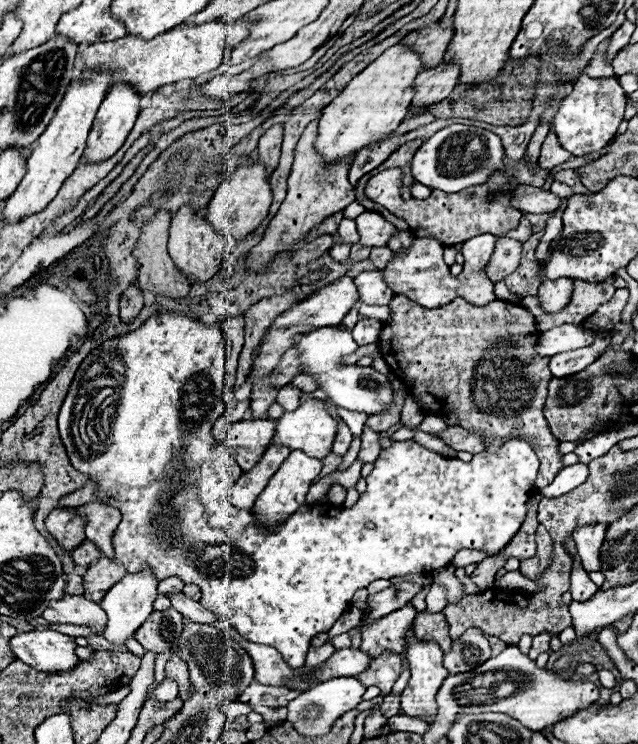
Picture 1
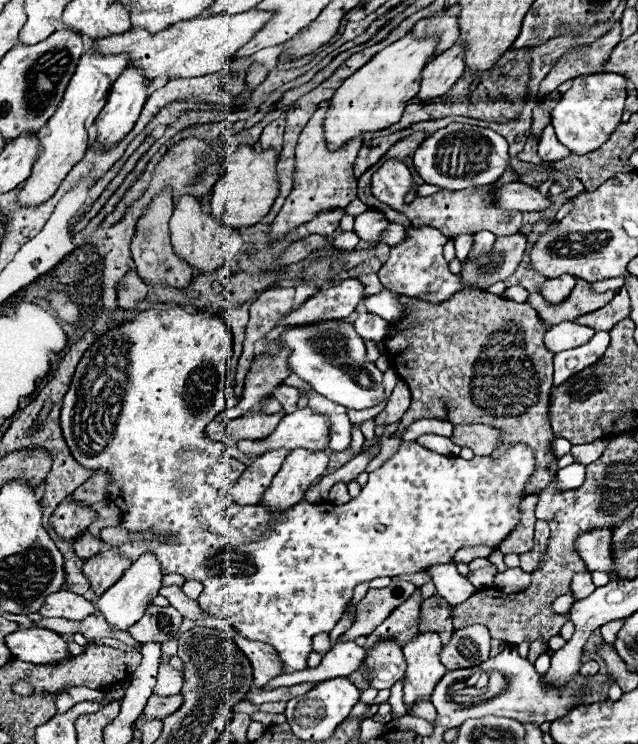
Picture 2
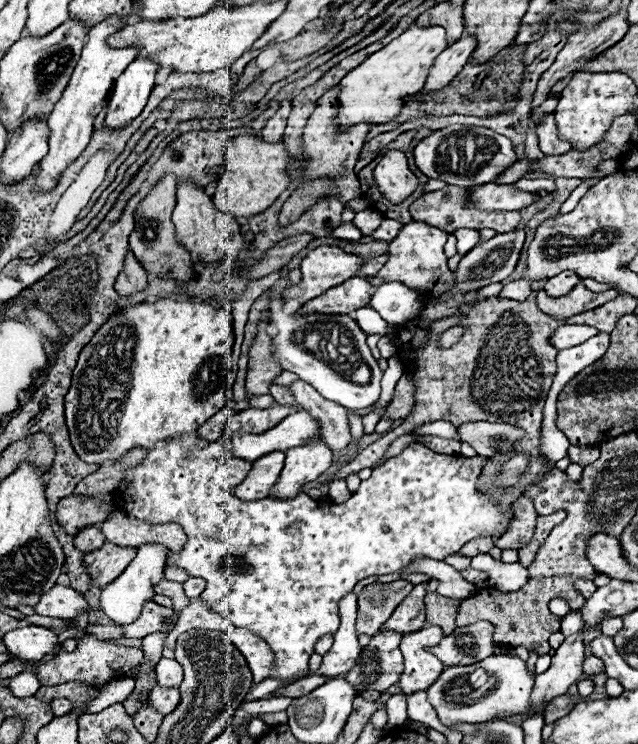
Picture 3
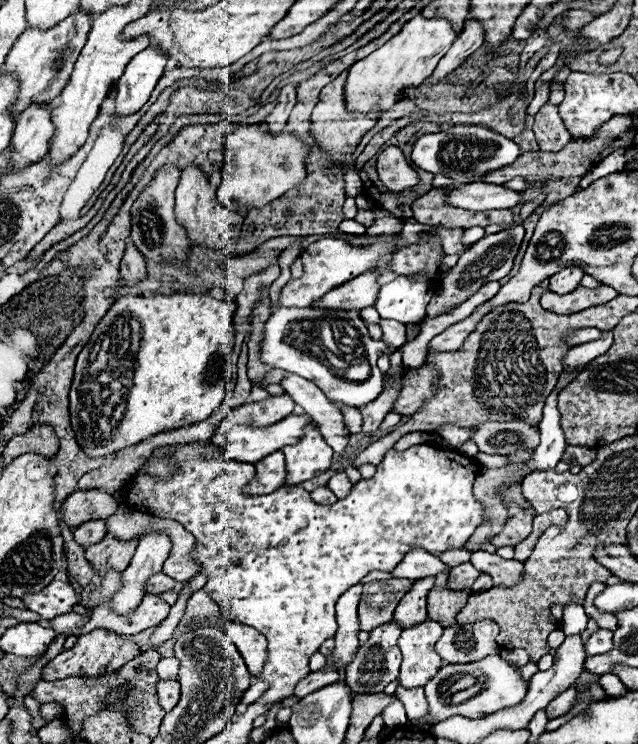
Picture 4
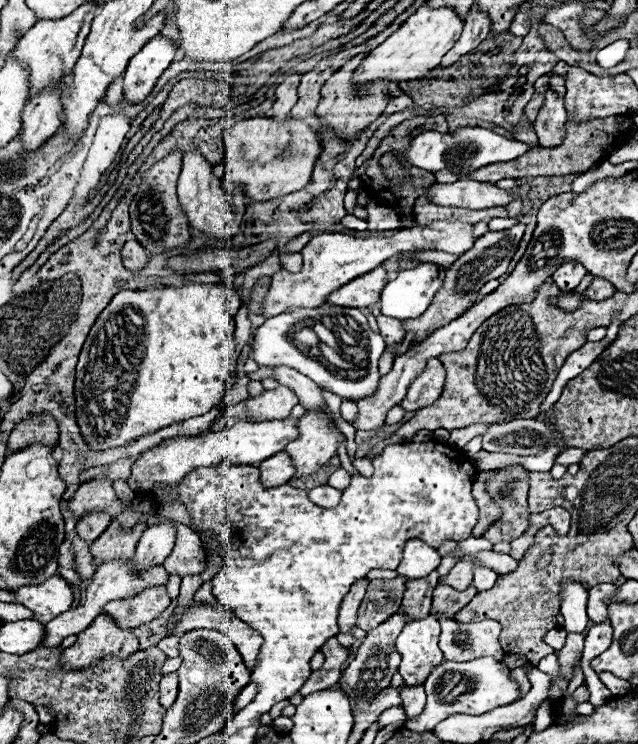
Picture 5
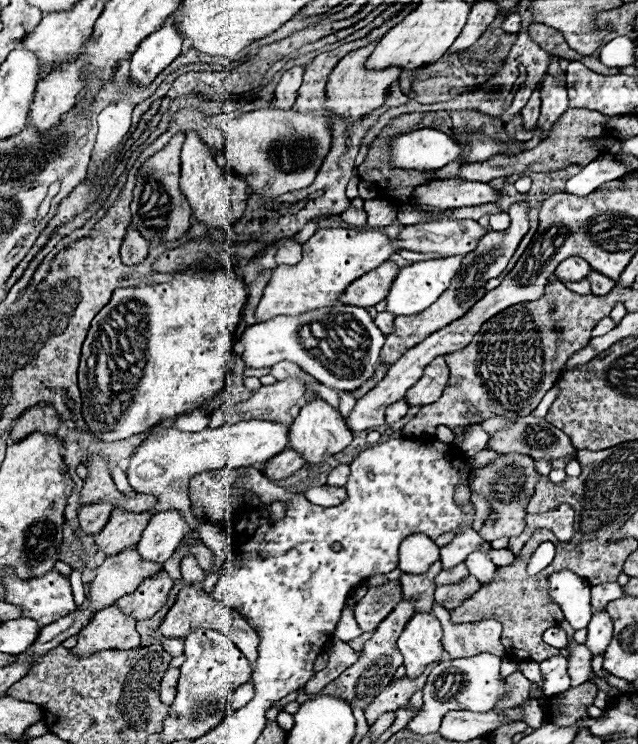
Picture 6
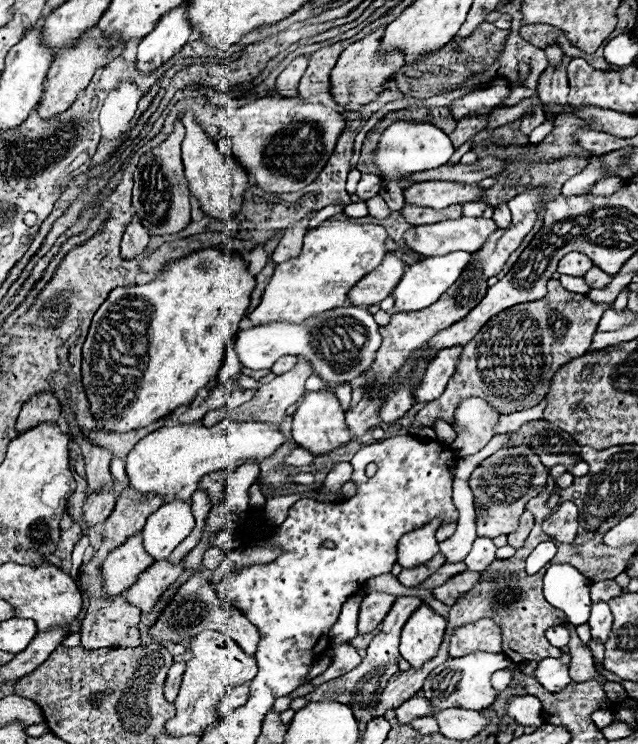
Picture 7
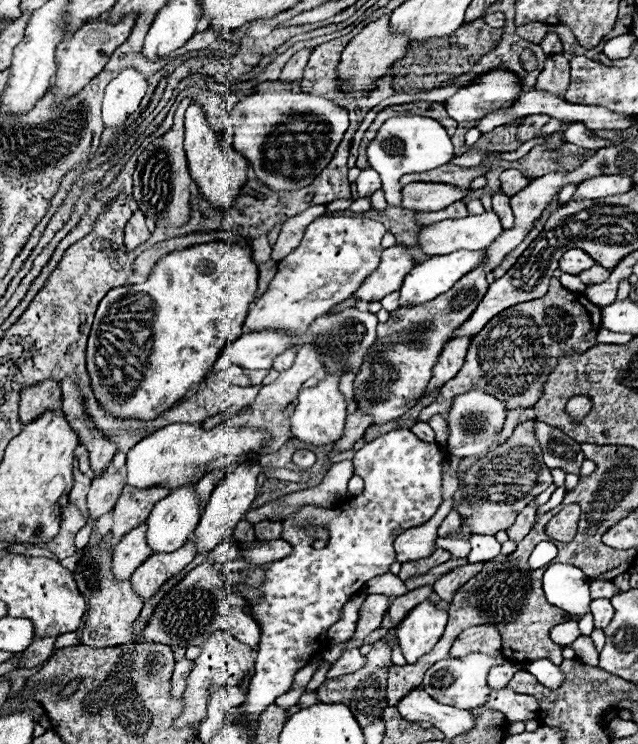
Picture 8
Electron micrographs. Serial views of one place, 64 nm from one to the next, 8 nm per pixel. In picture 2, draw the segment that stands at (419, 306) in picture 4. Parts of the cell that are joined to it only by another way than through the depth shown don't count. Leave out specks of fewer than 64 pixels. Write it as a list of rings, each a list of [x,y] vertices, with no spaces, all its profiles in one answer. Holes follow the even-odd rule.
[[[382,290],[378,296],[370,296],[368,300],[364,300],[364,308],[370,314],[376,314],[388,322],[394,322],[402,318],[402,306],[398,304],[398,298],[400,294]]]

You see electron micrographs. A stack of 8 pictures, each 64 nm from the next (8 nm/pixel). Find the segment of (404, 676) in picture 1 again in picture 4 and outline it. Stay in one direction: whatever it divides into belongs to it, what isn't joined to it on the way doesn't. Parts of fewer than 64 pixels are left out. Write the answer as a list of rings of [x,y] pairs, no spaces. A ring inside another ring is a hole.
[[[394,700],[390,706],[386,706],[382,716],[384,716],[384,724],[388,724],[388,726],[402,726],[408,722],[406,712],[404,712],[404,704],[400,700]]]

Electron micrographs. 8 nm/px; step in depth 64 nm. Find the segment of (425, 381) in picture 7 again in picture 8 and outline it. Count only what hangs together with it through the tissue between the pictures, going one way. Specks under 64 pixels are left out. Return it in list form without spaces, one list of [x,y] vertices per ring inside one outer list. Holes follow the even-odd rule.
[[[456,338],[442,348],[438,364],[432,368],[432,378],[426,386],[424,396],[430,396],[432,392],[440,390],[446,384],[446,380],[450,380],[450,376],[456,376],[458,368],[462,368],[462,360],[466,358],[466,344],[470,344],[470,340],[472,338]]]

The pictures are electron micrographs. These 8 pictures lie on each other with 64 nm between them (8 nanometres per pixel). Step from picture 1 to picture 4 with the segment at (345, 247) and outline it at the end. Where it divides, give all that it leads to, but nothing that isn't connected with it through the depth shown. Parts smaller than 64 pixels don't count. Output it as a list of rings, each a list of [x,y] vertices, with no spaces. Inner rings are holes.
[[[344,220],[344,222],[340,224],[338,232],[342,232],[342,234],[354,234],[354,236],[360,236],[360,234],[364,234],[364,232],[366,232],[366,228],[364,228],[362,224],[354,222],[354,220]]]

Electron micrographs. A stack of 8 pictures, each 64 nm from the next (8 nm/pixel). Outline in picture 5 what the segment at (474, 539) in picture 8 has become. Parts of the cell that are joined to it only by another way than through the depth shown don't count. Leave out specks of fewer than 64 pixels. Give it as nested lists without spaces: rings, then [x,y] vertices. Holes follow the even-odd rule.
[[[474,564],[474,586],[478,588],[478,592],[480,592],[480,590],[486,590],[486,588],[492,588],[494,582],[496,582],[496,578],[498,578],[498,576],[496,576],[492,570]]]

